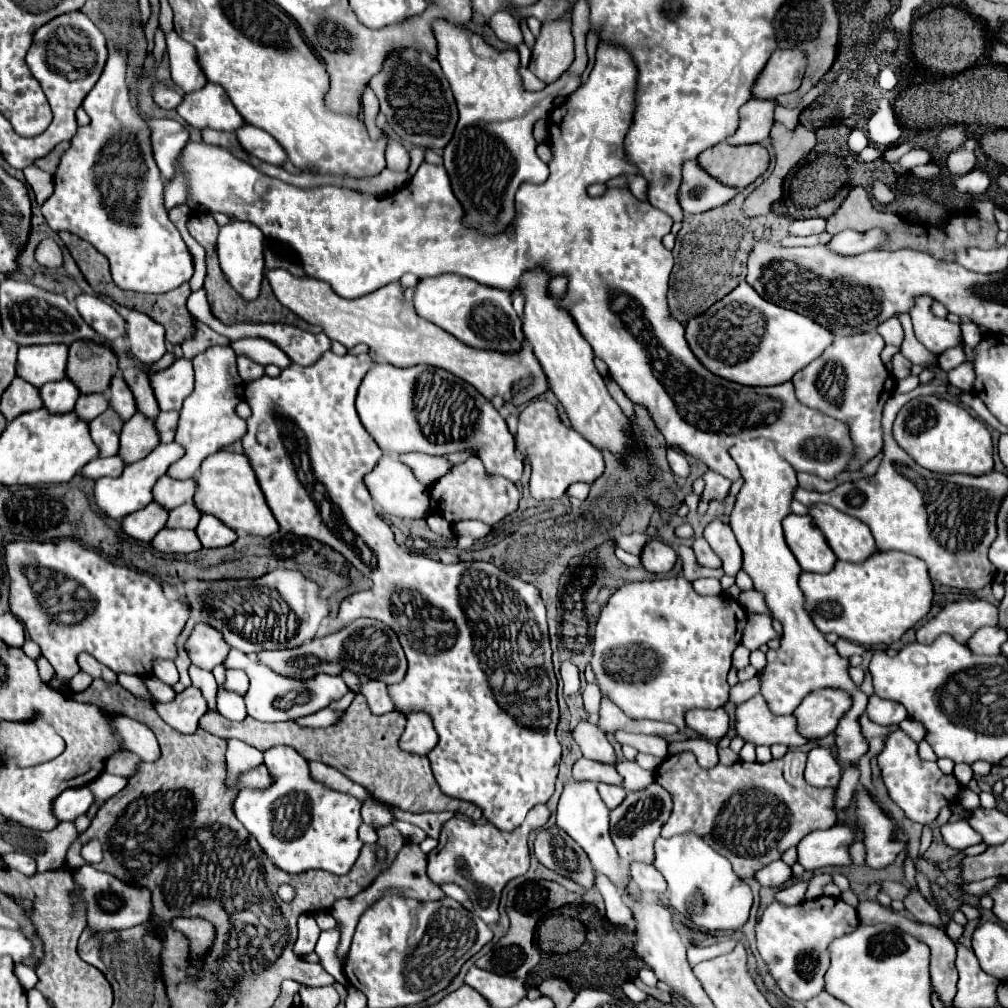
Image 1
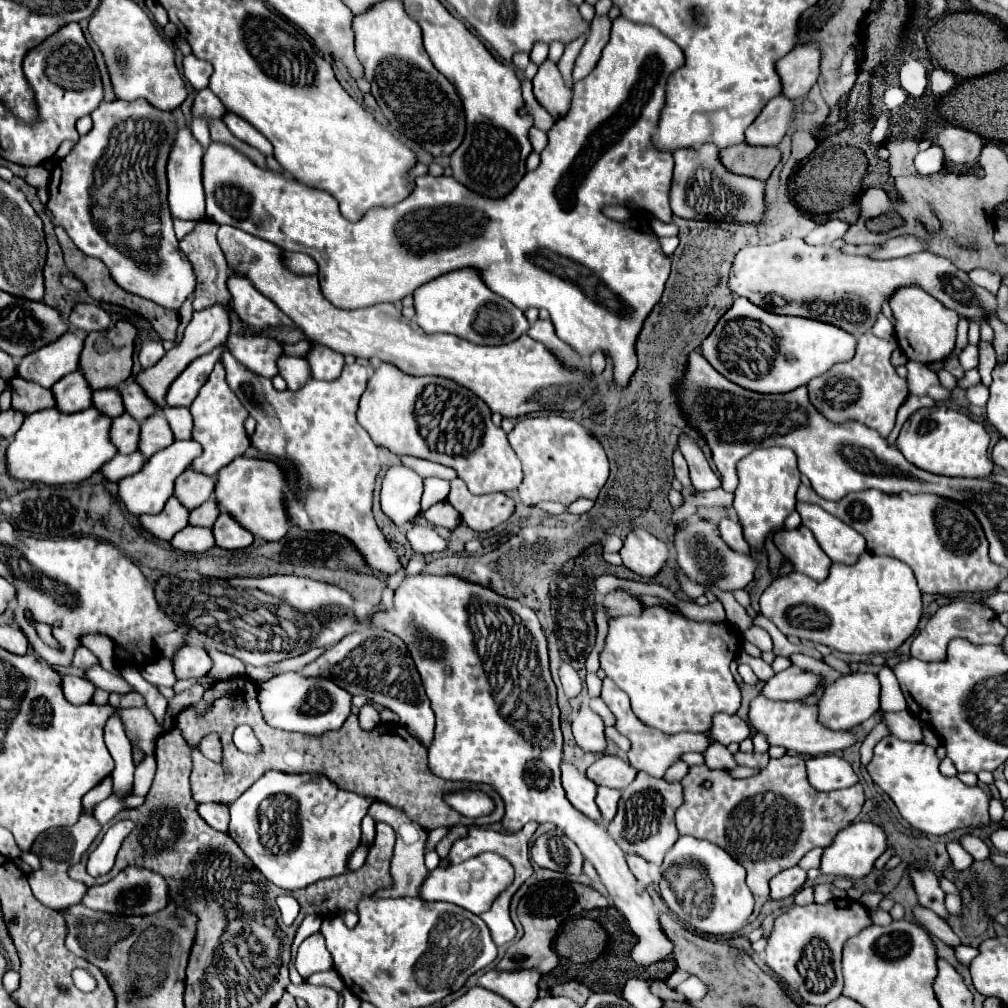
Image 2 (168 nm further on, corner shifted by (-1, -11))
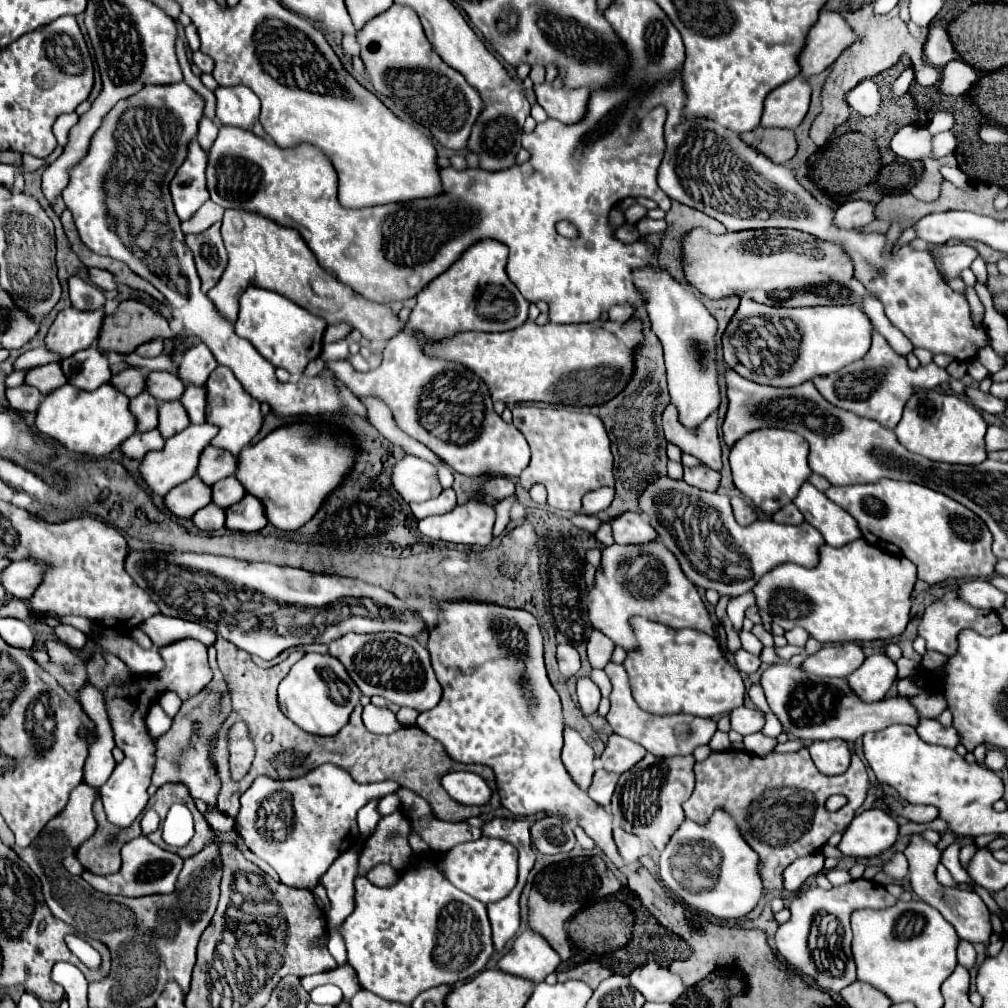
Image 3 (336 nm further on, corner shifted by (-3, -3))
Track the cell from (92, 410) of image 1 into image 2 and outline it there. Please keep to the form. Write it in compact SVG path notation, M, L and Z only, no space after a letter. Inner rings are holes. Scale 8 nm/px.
M118 388L96 390L96 392L94 392L94 406L96 406L102 414L108 414L110 418L116 418L116 416L124 414L124 402L122 402L122 398L120 398L120 390L118 390Z

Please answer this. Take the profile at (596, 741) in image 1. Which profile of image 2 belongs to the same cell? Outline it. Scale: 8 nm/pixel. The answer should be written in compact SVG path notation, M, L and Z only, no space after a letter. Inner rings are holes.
M582 704L578 710L578 716L574 716L572 732L574 732L578 746L586 752L600 754L606 748L604 722L594 710L590 710L588 704Z

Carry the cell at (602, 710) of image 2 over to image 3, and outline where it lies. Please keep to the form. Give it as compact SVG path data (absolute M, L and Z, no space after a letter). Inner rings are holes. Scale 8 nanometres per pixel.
M592 670L591 679L598 688L600 688L600 692L602 692L602 696L608 696L610 694L610 680L608 680L608 676L606 675L604 670Z

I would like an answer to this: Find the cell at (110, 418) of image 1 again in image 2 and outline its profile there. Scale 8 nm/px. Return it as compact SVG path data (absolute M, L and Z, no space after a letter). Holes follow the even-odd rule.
M122 414L120 418L112 420L110 438L116 444L120 454L132 454L138 450L138 438L140 438L140 422L136 422L130 414Z

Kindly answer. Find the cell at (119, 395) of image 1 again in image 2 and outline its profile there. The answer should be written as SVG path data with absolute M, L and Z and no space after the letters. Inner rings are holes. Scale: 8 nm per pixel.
M136 382L126 384L126 388L122 390L122 398L124 398L126 412L132 414L138 422L144 422L144 418L148 418L160 410L160 406L156 406L156 402L152 402L144 394L144 390L140 390L140 384L136 384Z

